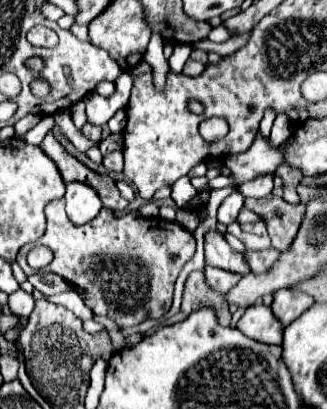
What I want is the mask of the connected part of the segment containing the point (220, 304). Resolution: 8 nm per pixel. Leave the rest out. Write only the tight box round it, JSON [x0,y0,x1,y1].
[181,271,231,327]

